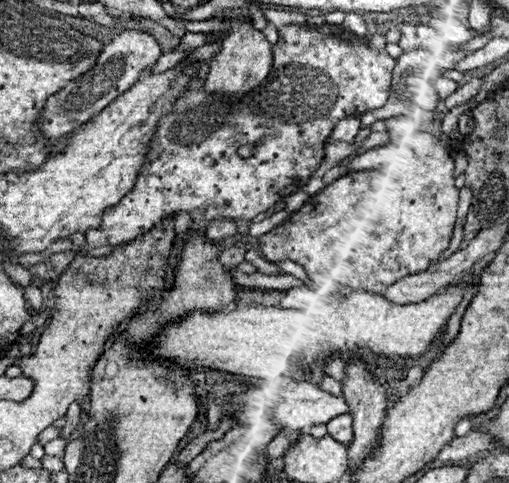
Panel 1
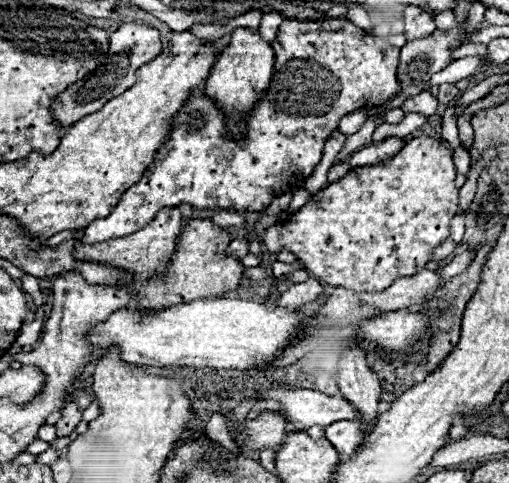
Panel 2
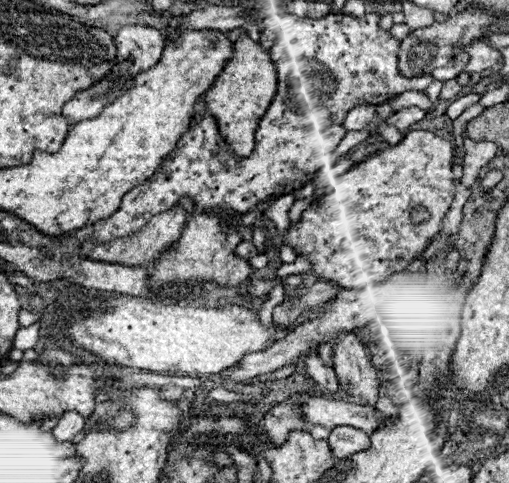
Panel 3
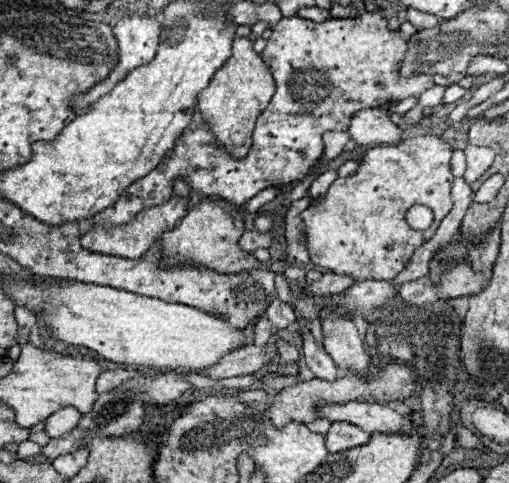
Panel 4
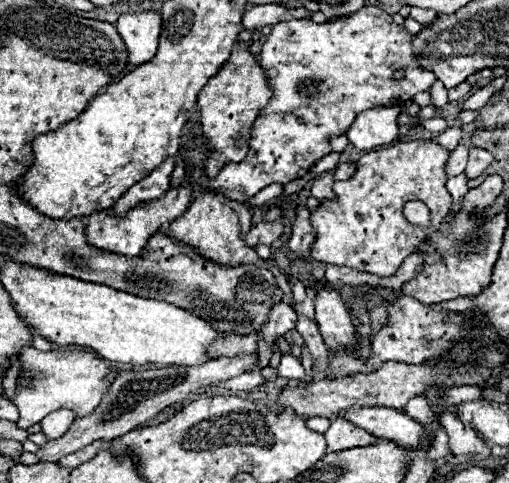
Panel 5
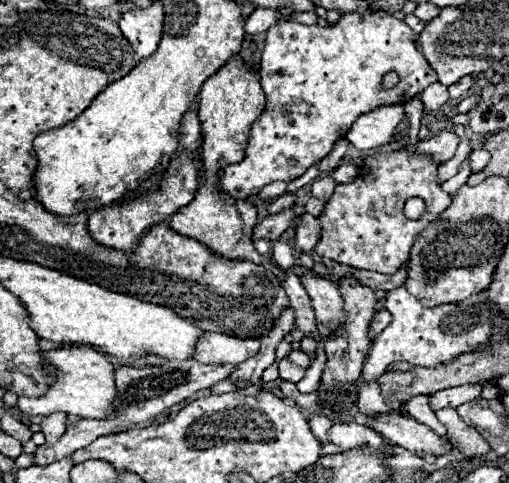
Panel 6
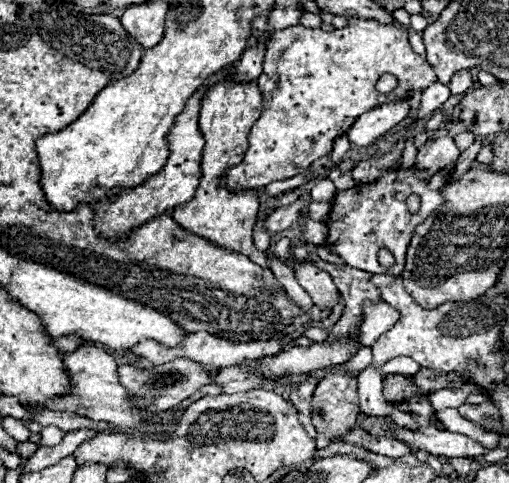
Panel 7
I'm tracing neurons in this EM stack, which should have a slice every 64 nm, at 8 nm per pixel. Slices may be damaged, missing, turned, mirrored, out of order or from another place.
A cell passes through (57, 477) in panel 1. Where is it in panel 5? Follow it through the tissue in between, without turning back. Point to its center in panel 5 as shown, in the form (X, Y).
(193, 461)

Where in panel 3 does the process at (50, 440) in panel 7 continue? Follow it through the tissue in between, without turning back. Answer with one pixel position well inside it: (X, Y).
(71, 423)

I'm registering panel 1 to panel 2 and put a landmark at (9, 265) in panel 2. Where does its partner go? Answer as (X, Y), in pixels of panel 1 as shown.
(7, 269)

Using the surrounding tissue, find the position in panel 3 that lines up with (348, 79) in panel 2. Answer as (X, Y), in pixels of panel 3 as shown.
(346, 75)

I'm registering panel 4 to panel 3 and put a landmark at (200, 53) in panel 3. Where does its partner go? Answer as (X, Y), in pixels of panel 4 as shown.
(198, 49)

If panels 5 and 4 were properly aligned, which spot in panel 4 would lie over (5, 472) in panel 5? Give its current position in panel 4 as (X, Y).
(5, 472)

